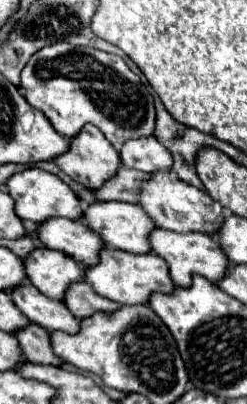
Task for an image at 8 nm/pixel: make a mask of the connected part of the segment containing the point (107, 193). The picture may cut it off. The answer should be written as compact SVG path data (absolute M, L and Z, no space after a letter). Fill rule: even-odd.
M120 167L120 171L116 171L116 175L112 175L112 179L108 179L102 187L98 187L96 191L92 191L96 195L96 199L100 201L128 201L128 203L136 203L136 193L138 193L138 183L142 179L148 179L148 173L136 171L136 169L128 169L128 167Z

